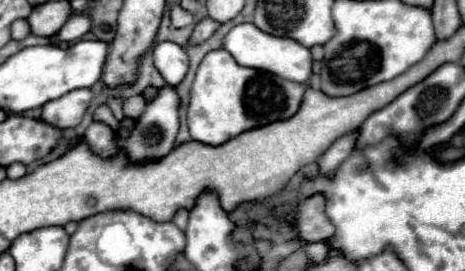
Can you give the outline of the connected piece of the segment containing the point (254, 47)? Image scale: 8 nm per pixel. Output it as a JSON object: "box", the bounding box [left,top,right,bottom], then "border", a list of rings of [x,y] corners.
{"box":[222,22,312,82],"border":[[[250,22],[234,26],[224,36],[222,48],[228,50],[232,54],[232,58],[240,66],[248,66],[248,68],[256,68],[256,70],[266,70],[266,72],[272,72],[272,74],[276,74],[280,78],[286,78],[286,80],[306,82],[310,78],[310,74],[312,74],[312,56],[310,56],[308,48],[304,48],[302,44],[296,44],[296,40],[291,38],[266,34],[266,32],[262,32],[260,28],[256,28]]]}

